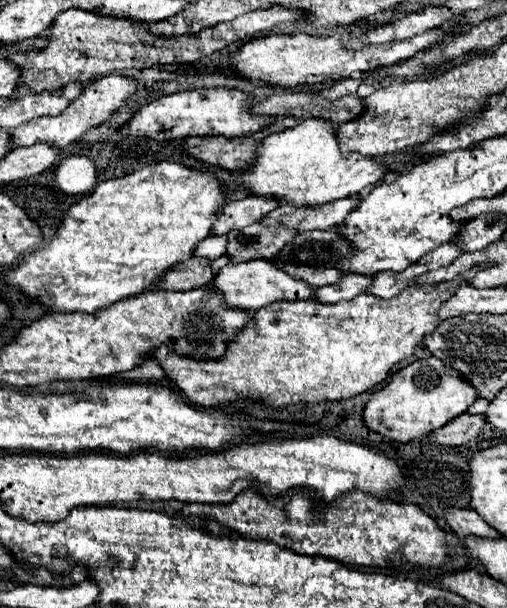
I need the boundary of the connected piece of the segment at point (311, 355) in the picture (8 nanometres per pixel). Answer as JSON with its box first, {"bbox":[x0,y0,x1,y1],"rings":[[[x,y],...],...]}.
{"bbox":[149,279,461,409],"rings":[[[453,279],[451,283],[449,281],[443,281],[439,285],[423,285],[423,287],[407,287],[405,291],[401,291],[397,297],[393,299],[379,299],[375,295],[367,295],[367,293],[361,293],[357,295],[355,299],[349,299],[349,301],[341,301],[341,303],[335,303],[335,305],[325,305],[321,307],[319,303],[313,303],[311,299],[309,301],[279,301],[279,303],[271,303],[267,307],[261,307],[255,315],[253,315],[253,321],[251,323],[245,323],[245,327],[241,327],[241,331],[227,343],[227,351],[221,355],[221,357],[215,357],[215,359],[203,359],[203,357],[191,357],[191,355],[177,355],[173,349],[161,345],[153,351],[149,351],[149,359],[155,359],[161,369],[165,371],[165,377],[175,385],[179,387],[185,397],[197,405],[197,407],[205,407],[205,409],[217,409],[217,407],[225,407],[229,403],[233,403],[233,393],[235,393],[235,399],[239,401],[245,401],[245,399],[251,399],[251,401],[261,401],[263,405],[269,405],[269,407],[283,407],[283,405],[295,405],[295,403],[313,403],[313,405],[319,405],[319,403],[325,403],[325,401],[339,401],[339,399],[349,399],[349,397],[355,397],[375,385],[379,385],[381,381],[387,379],[389,371],[399,365],[403,359],[411,357],[415,345],[419,345],[423,341],[423,337],[433,331],[439,323],[437,319],[437,307],[455,293],[455,289],[461,285],[461,279]]]}

